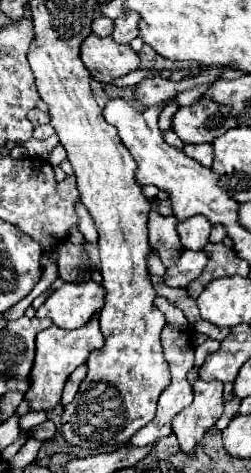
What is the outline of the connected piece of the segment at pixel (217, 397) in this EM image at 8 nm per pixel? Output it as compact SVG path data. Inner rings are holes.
M197 377L193 383L195 401L173 417L173 433L177 435L183 451L193 451L205 429L213 427L223 413L223 383L203 381Z

